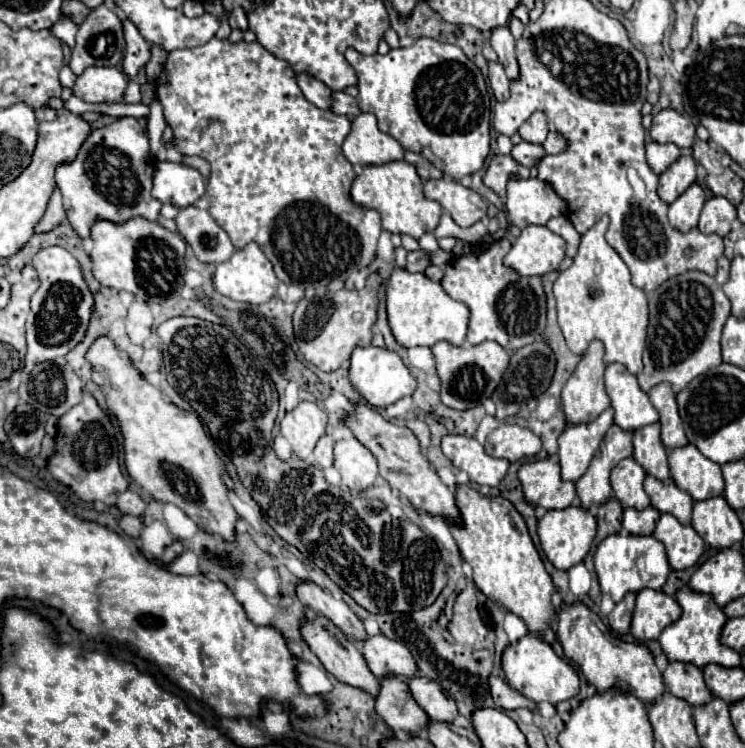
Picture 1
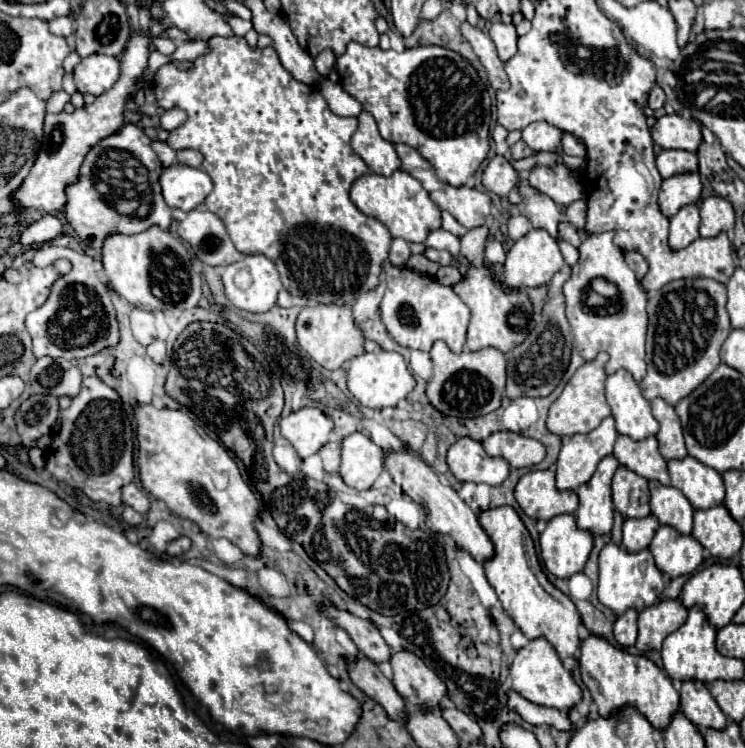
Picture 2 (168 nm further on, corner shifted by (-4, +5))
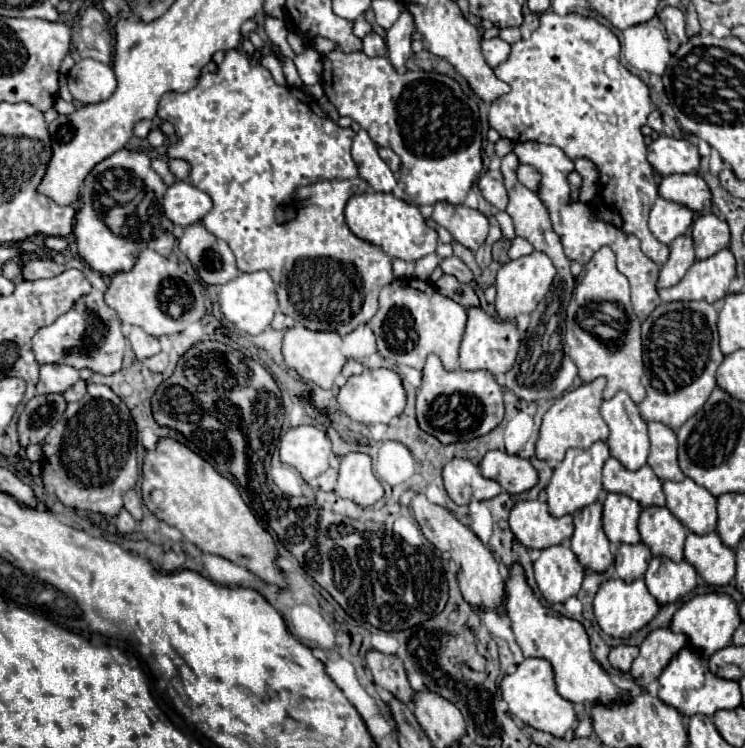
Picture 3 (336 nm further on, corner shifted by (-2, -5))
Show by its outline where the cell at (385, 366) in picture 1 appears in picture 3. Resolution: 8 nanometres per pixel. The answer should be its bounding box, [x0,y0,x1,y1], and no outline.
[338,368,406,424]

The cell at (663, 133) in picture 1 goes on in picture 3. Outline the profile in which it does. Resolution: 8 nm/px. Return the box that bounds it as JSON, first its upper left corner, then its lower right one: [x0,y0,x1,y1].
[648,136,700,176]

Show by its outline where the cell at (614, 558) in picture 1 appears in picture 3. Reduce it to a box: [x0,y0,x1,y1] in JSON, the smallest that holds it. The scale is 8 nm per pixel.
[594,578,660,638]

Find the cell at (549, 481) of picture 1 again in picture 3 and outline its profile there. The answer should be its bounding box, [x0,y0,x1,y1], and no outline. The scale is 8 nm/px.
[510,500,574,550]

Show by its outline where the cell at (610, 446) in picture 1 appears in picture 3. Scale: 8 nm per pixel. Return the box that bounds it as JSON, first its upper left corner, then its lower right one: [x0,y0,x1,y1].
[570,502,614,574]

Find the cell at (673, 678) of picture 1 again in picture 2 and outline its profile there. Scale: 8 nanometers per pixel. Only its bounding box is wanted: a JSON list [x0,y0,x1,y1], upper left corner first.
[680,682,726,730]

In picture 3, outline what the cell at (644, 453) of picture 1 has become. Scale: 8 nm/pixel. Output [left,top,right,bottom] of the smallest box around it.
[604,458,666,508]

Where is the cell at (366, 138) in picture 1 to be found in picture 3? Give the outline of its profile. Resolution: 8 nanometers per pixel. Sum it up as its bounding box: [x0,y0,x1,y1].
[352,130,396,192]

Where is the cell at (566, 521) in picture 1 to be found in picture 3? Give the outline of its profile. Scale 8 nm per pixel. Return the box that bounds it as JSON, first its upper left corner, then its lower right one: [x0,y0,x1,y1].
[534,546,584,604]

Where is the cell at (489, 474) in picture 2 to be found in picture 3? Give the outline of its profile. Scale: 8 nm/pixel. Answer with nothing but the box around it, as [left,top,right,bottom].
[444,458,502,506]

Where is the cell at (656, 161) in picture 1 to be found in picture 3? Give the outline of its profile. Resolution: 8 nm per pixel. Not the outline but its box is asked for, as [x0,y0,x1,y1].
[660,174,710,212]

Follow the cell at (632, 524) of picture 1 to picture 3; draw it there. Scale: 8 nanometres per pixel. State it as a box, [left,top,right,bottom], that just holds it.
[616,542,652,582]

